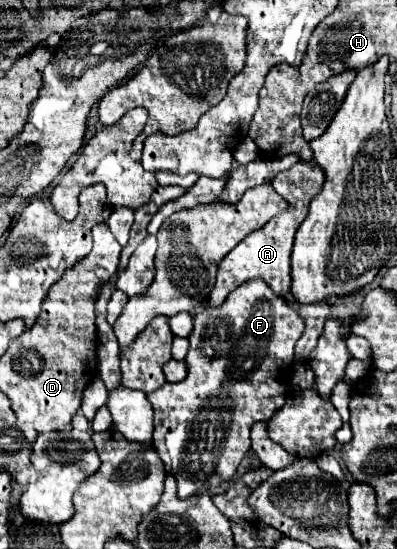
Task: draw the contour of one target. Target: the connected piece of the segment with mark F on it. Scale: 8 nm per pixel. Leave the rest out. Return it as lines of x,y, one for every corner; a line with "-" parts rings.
252,280
236,288
216,310
204,308
194,316
190,350
186,354
188,376
182,382
166,382
148,394
154,408
154,444
166,464
168,474
178,482
178,498
204,494
212,484
228,482
250,448
250,428
258,420
270,418
284,406
284,382
290,378
294,344
304,332
304,322
276,296
264,282

